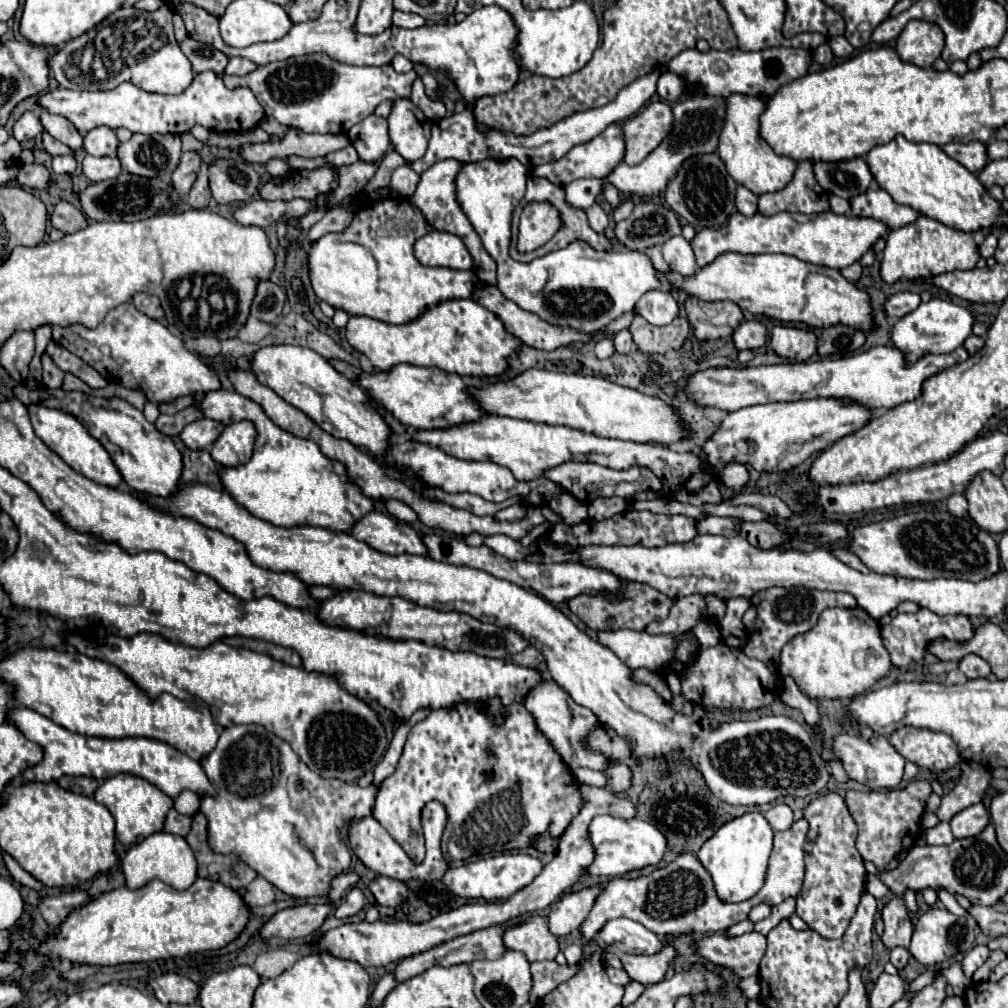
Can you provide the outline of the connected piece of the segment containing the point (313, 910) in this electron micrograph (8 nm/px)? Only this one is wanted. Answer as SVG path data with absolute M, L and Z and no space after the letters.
M334 903L326 905L300 905L278 911L264 927L262 937L282 937L282 939L304 939L320 929Z

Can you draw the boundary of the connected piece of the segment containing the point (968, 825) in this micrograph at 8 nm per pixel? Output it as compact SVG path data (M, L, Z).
M976 803L976 805L962 809L950 821L950 827L952 827L952 833L956 839L976 837L980 831L984 831L986 825L988 825L988 813L982 803Z

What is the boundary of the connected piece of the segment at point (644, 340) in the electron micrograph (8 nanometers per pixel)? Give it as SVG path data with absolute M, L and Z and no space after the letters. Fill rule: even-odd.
M638 313L632 319L630 333L634 335L634 343L644 353L666 353L668 349L680 349L690 333L690 323L686 317L676 317L672 323L664 327L650 325Z

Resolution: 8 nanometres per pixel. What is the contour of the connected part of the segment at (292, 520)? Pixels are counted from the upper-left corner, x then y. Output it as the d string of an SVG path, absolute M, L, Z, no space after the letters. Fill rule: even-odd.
M216 389L208 391L196 407L204 417L222 421L224 425L242 419L250 419L256 425L258 439L250 461L238 467L218 465L216 469L228 495L236 497L236 501L240 501L240 505L244 505L254 517L280 527L314 525L348 531L358 519L374 509L372 499L364 497L360 489L348 481L342 463L324 457L314 441L294 437L276 427L252 399L230 389Z

